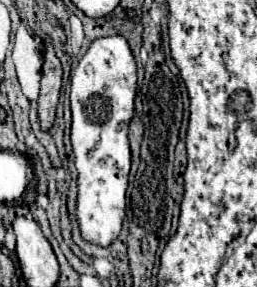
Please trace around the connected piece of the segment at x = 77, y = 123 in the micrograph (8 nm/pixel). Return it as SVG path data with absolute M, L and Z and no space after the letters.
M121 35L101 37L91 43L87 53L79 59L71 73L71 145L75 153L75 167L79 171L79 199L77 199L77 219L81 233L87 241L97 245L111 245L121 231L125 219L125 193L131 169L131 149L129 149L129 123L135 115L135 95L137 95L137 65L129 49L129 43Z

